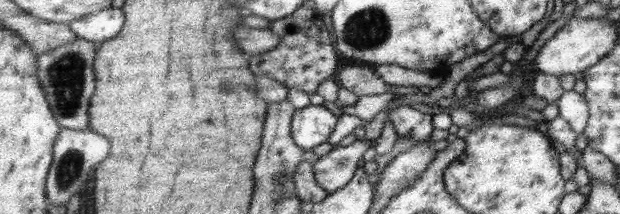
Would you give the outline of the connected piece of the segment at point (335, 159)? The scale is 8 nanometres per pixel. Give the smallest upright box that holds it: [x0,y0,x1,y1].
[314,138,373,194]

